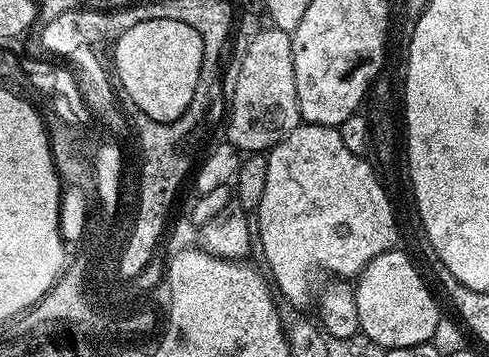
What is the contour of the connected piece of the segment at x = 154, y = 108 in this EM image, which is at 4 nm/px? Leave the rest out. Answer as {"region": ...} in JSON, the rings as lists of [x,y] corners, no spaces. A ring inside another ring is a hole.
{"region":[[[153,18],[152,20],[138,22],[135,26],[119,33],[114,44],[115,70],[113,68],[113,72],[118,83],[123,83],[128,98],[136,104],[135,108],[159,123],[173,123],[180,119],[193,100],[194,90],[197,89],[198,76],[201,74],[203,43],[197,34],[197,30],[193,30],[193,26],[189,26],[180,20]]]}

